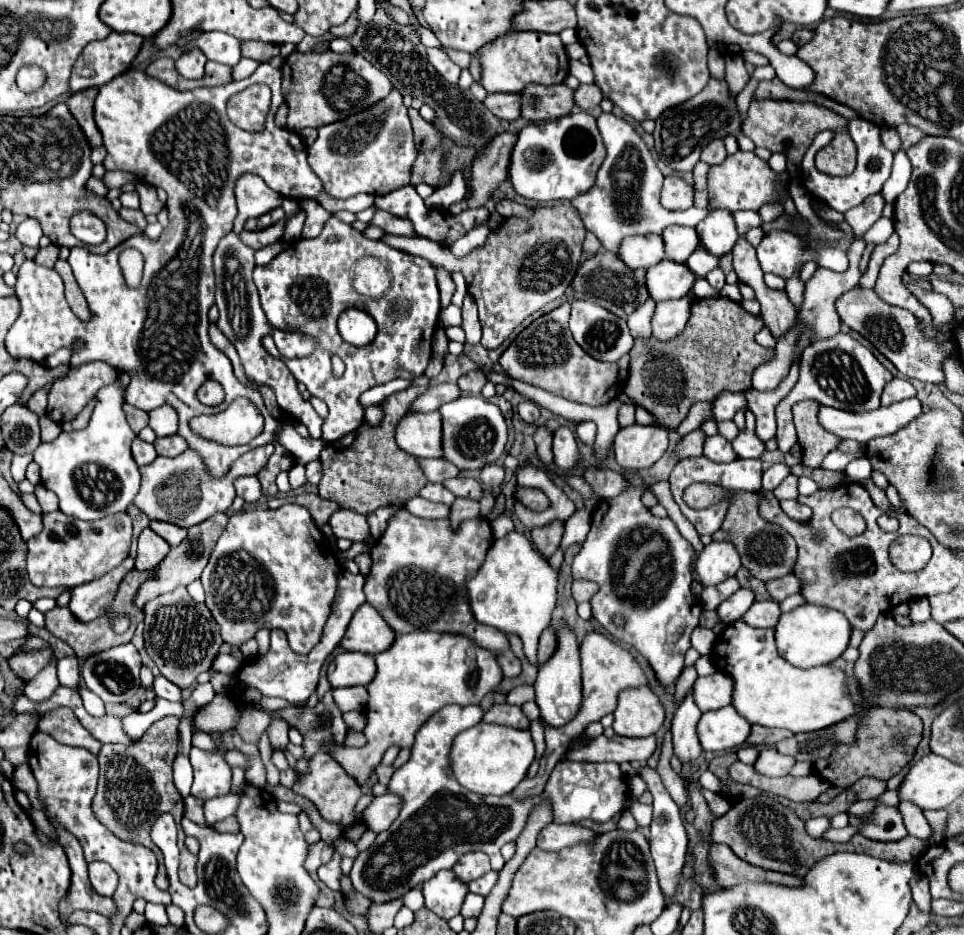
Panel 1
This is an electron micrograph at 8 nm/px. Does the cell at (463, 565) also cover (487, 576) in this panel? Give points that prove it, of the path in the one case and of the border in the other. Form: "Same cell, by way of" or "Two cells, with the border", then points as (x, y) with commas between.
Two cells, with the border (495, 539), (492, 547), (489, 548), (484, 564), (478, 569), (476, 576), (466, 581), (466, 587), (469, 595), (469, 606), (477, 622), (500, 630)

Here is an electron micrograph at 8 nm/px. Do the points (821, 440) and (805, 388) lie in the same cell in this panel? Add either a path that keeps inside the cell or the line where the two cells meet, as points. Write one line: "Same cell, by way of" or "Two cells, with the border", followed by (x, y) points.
Two cells, with the border (798, 442), (798, 432), (795, 430), (792, 407), (796, 403), (808, 399), (816, 400), (818, 403), (821, 403), (821, 406)

